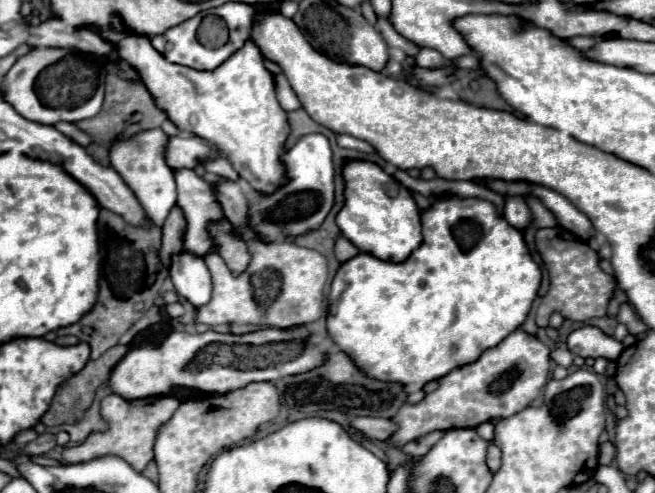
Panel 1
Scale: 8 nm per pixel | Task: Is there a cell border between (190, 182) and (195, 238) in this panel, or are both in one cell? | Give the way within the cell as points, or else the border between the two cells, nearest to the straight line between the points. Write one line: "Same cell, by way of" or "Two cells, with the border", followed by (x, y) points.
Same cell, by way of (199, 210)

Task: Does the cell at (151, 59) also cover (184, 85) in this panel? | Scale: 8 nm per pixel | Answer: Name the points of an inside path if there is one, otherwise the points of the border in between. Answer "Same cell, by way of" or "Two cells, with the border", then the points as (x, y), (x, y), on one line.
Same cell, by way of (153, 69)

